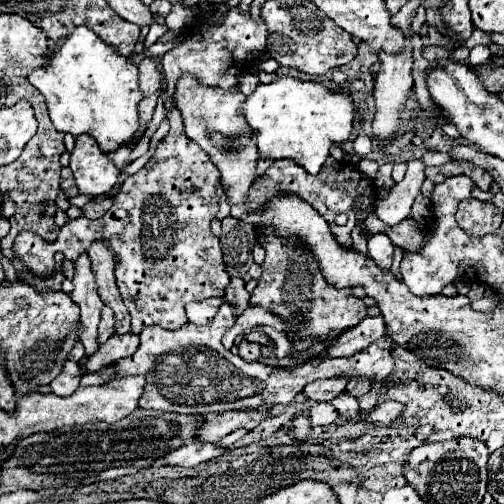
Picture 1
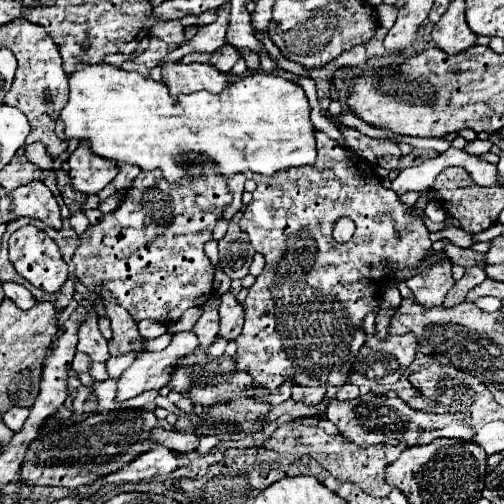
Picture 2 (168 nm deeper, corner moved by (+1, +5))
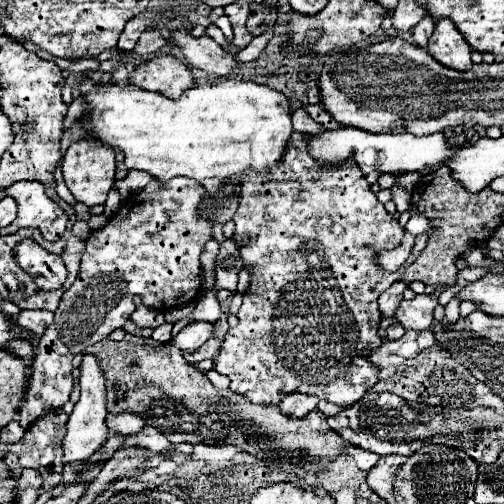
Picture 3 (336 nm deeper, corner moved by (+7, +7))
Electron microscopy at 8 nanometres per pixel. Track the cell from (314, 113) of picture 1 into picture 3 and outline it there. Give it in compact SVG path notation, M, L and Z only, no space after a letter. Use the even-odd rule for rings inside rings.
M84 76L78 82L78 90L86 106L84 114L78 118L82 130L110 148L120 148L126 156L128 170L144 170L162 184L176 176L186 176L202 182L206 178L232 178L248 168L256 172L270 170L282 160L294 132L288 96L270 88L268 84L258 84L254 80L230 78L224 82L202 84L190 88L178 100L170 100L162 92L142 90L134 84L122 86L112 82L94 82L90 76Z

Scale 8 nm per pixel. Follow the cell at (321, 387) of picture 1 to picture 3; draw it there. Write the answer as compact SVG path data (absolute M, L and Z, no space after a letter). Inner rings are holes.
M292 392L292 394L284 396L278 406L280 406L280 410L284 414L290 414L290 416L300 418L300 416L306 416L308 412L312 412L316 408L318 400L320 400L318 396L304 396L300 392Z

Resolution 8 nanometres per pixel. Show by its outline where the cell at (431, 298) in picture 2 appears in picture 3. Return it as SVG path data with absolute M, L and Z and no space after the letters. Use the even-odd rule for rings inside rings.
M418 294L412 300L402 300L396 310L396 320L402 322L406 330L426 330L432 324L432 312L438 306L436 296Z

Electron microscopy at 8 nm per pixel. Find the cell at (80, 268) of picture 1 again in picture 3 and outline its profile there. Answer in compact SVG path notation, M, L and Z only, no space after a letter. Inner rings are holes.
M84 354L80 364L80 400L76 402L68 424L66 424L66 436L64 436L64 464L86 460L92 456L108 438L108 426L106 426L106 390L104 390L104 372L100 368L100 360L94 354Z

